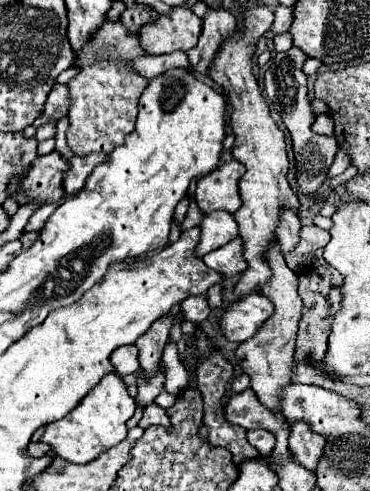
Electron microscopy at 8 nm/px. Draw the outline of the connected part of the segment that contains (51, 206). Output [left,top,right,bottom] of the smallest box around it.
[23,194,70,233]

